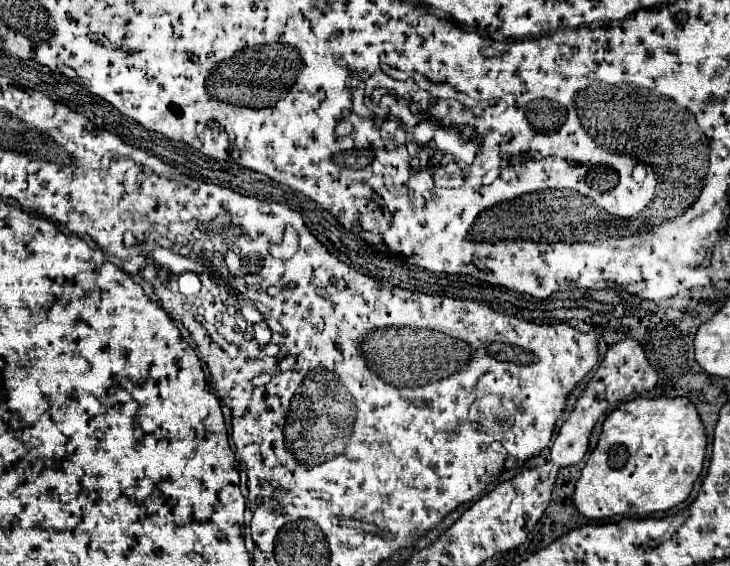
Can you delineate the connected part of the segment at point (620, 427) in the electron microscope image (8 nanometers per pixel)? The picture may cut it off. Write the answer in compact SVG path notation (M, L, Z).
M636 397L618 405L604 421L596 449L590 453L572 501L588 519L614 515L650 515L684 503L700 477L706 433L688 399Z

